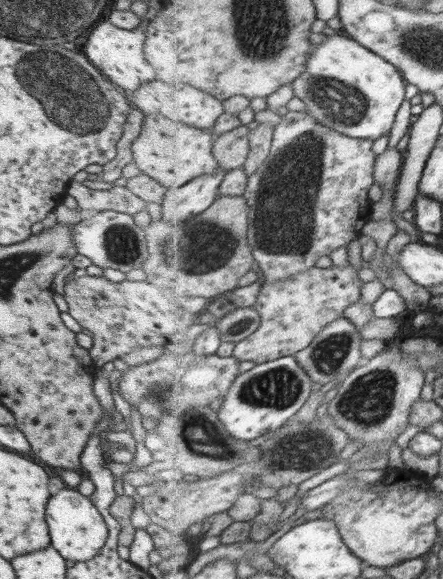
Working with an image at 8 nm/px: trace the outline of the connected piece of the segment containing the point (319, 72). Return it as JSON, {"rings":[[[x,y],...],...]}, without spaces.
{"rings":[[[344,32],[329,36],[317,45],[306,63],[305,71],[293,83],[295,95],[300,98],[309,113],[323,125],[349,137],[374,140],[391,133],[397,112],[405,101],[405,78],[400,69],[367,46],[361,45]]]}

